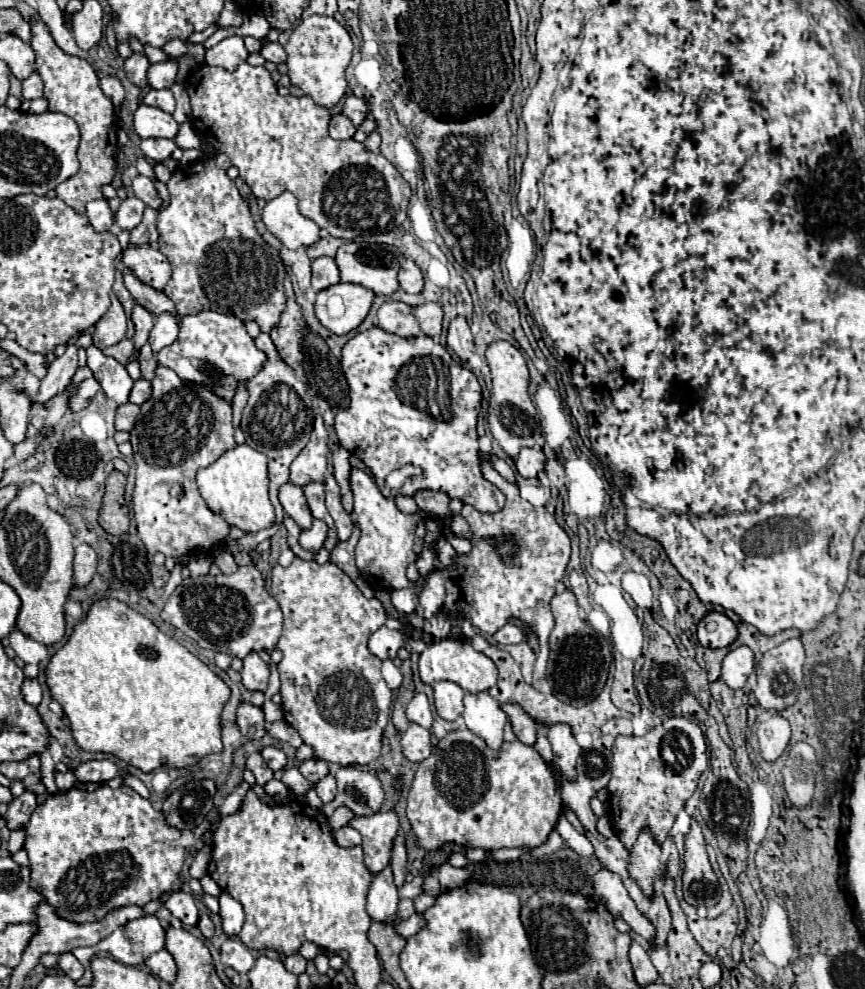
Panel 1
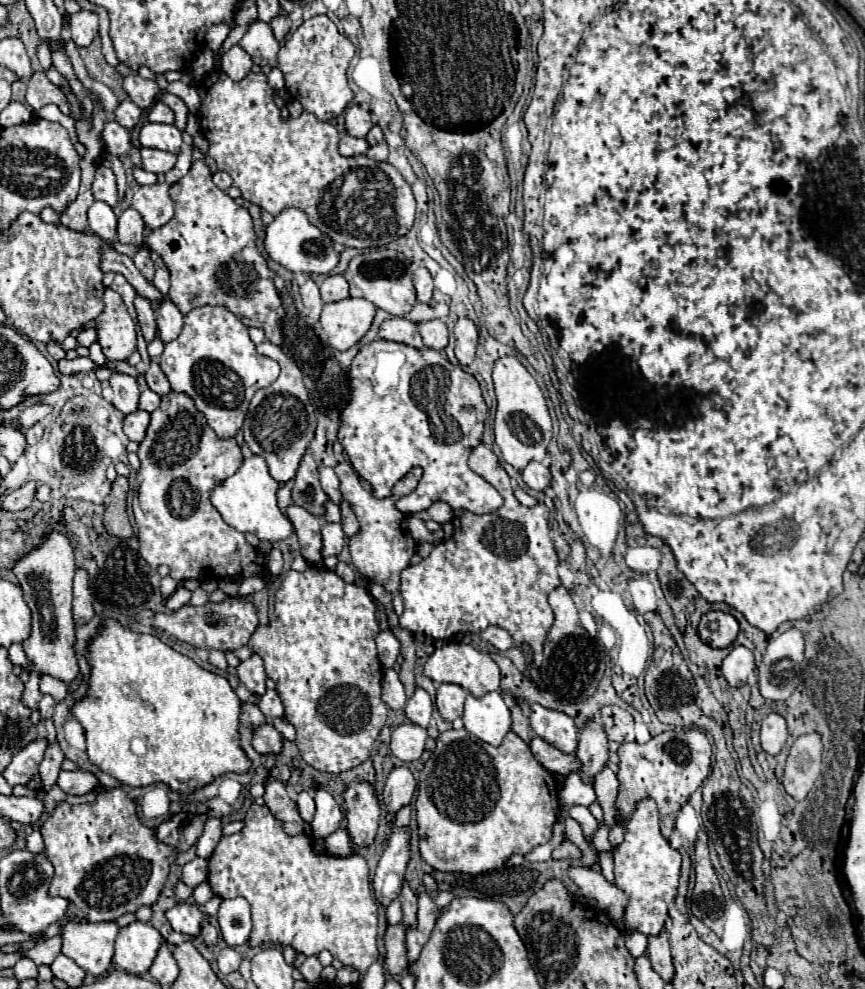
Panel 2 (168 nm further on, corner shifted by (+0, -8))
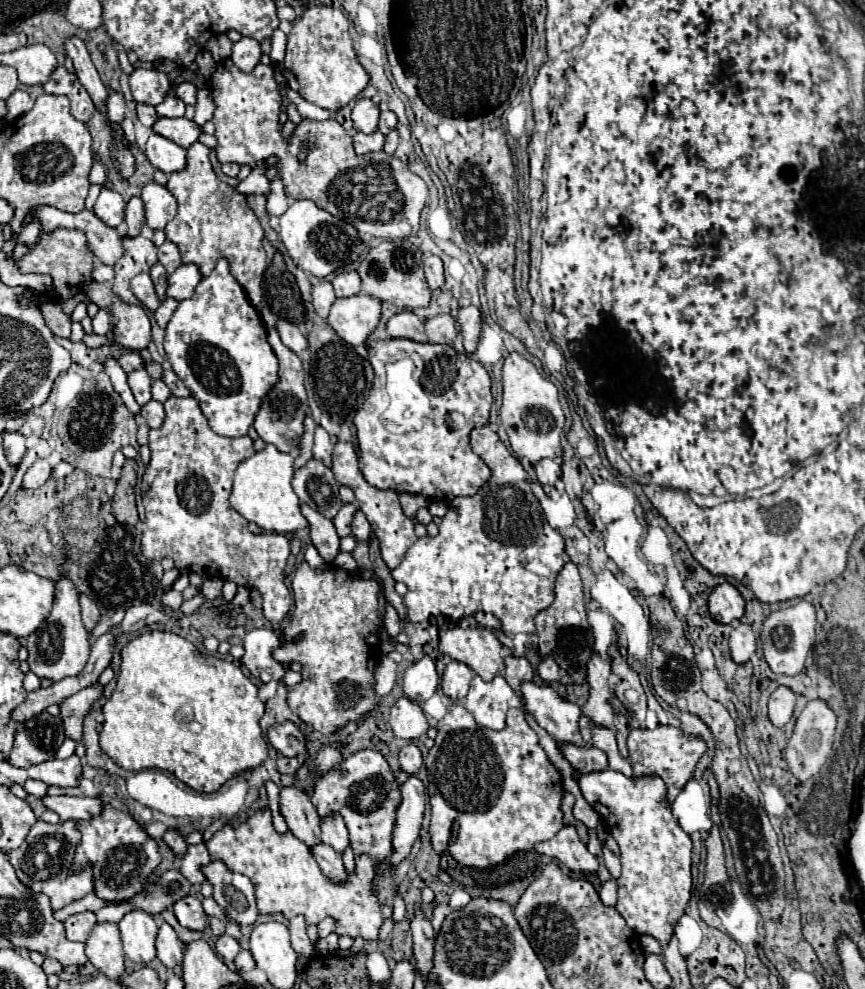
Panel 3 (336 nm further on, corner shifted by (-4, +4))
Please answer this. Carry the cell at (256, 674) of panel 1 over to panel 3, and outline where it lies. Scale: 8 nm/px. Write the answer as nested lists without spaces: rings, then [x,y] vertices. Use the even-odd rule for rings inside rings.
[[[256,628],[246,632],[242,646],[244,646],[242,664],[250,670],[252,676],[260,678],[262,682],[282,680],[284,666],[272,658],[272,650],[280,646],[280,640],[274,634],[274,630]]]

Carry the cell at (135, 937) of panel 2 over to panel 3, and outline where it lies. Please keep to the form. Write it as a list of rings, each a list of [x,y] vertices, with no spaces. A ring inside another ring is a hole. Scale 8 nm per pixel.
[[[132,910],[118,922],[118,928],[122,934],[124,954],[134,964],[144,966],[156,956],[154,940],[156,940],[158,926],[150,914],[142,910]]]

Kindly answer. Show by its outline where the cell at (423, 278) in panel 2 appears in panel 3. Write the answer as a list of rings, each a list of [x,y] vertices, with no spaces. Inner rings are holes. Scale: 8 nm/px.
[[[426,256],[424,272],[426,272],[426,280],[432,290],[444,286],[444,268],[442,268],[442,260],[438,256]]]

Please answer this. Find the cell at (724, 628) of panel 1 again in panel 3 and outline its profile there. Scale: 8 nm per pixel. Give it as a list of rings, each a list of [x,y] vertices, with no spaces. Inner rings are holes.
[[[718,584],[708,600],[710,606],[710,614],[714,620],[722,622],[722,624],[730,624],[732,620],[740,620],[744,614],[744,598],[742,594],[730,584]]]

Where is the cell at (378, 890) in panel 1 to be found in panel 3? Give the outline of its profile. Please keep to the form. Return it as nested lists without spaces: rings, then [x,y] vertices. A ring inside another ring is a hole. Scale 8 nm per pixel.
[[[410,774],[400,790],[402,790],[402,804],[396,814],[394,854],[390,856],[392,866],[398,866],[410,854],[410,848],[420,834],[422,814],[424,814],[424,806],[426,806],[424,784],[418,776]]]

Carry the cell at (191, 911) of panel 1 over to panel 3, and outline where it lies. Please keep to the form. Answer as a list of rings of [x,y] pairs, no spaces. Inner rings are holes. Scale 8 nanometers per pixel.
[[[184,896],[174,904],[174,914],[178,922],[188,930],[204,930],[208,926],[208,916],[196,896]]]

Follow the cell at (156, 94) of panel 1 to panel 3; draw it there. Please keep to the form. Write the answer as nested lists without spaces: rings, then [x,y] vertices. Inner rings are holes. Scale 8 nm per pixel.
[[[168,96],[162,104],[156,106],[156,112],[158,116],[166,116],[166,118],[178,118],[178,116],[184,116],[184,108],[186,104],[176,98],[176,96]]]

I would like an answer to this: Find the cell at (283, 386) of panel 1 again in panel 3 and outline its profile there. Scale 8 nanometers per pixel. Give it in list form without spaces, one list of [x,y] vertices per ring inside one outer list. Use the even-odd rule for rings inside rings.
[[[276,328],[268,330],[268,342],[270,342],[270,346],[272,346],[272,350],[278,356],[278,362],[280,362],[280,382],[272,388],[272,392],[262,402],[262,406],[256,414],[256,420],[254,420],[254,428],[266,444],[274,444],[280,452],[292,452],[300,444],[300,438],[302,438],[302,432],[304,432],[302,422],[304,422],[304,416],[308,412],[302,360],[290,348],[286,348],[282,344]]]

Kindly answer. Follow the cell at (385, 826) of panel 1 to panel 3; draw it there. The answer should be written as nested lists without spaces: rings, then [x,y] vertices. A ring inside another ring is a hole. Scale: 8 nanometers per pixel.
[[[408,744],[400,750],[400,768],[406,772],[406,774],[418,774],[422,766],[422,752],[418,746],[414,744]]]

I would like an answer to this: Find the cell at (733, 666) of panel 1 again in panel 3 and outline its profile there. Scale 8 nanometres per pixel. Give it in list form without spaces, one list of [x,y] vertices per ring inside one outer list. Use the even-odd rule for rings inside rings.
[[[736,624],[732,634],[730,634],[730,652],[732,652],[732,660],[738,664],[748,662],[754,652],[756,652],[756,636],[750,628],[750,624]]]

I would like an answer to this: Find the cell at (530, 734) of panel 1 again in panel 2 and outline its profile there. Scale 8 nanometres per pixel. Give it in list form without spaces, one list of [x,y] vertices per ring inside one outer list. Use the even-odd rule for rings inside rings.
[[[532,736],[530,740],[530,750],[534,754],[534,758],[548,770],[548,772],[554,772],[554,774],[570,774],[570,772],[576,772],[580,770],[580,762],[578,758],[572,754],[562,754],[558,748],[550,746],[548,742],[544,742],[542,738],[538,736]]]

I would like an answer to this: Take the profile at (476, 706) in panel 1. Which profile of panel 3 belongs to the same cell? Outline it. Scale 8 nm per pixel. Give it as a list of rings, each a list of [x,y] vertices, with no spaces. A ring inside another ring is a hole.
[[[474,676],[464,706],[474,714],[476,722],[482,728],[502,730],[506,712],[514,704],[514,690],[508,686],[504,676],[496,676],[490,682],[484,682],[480,676]]]

